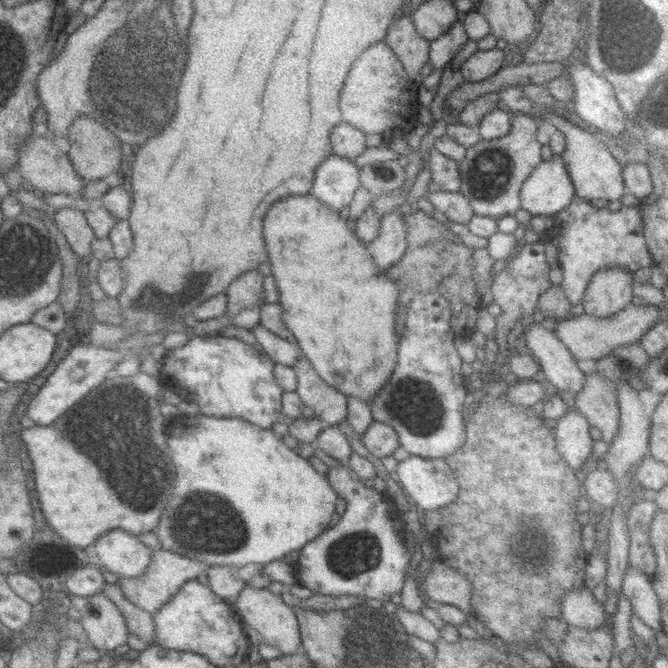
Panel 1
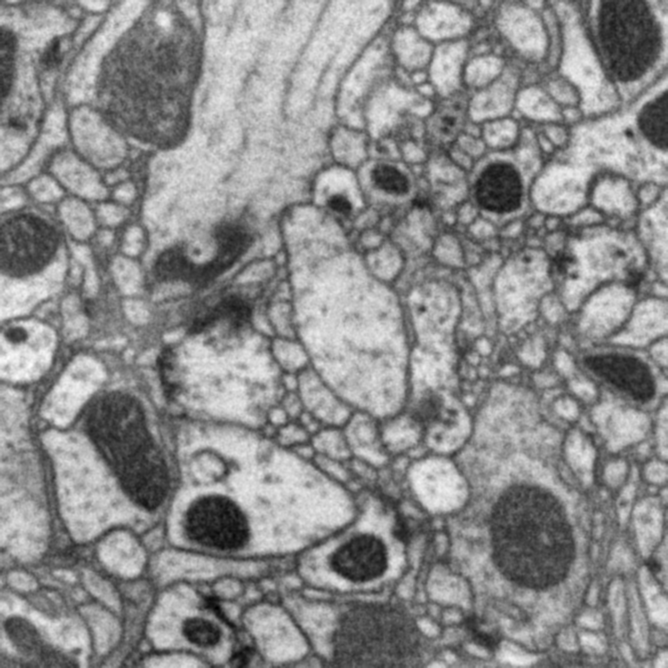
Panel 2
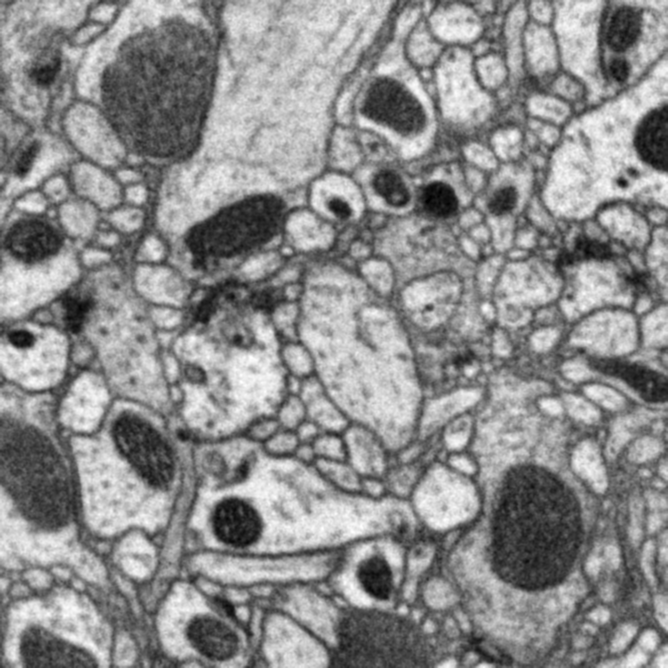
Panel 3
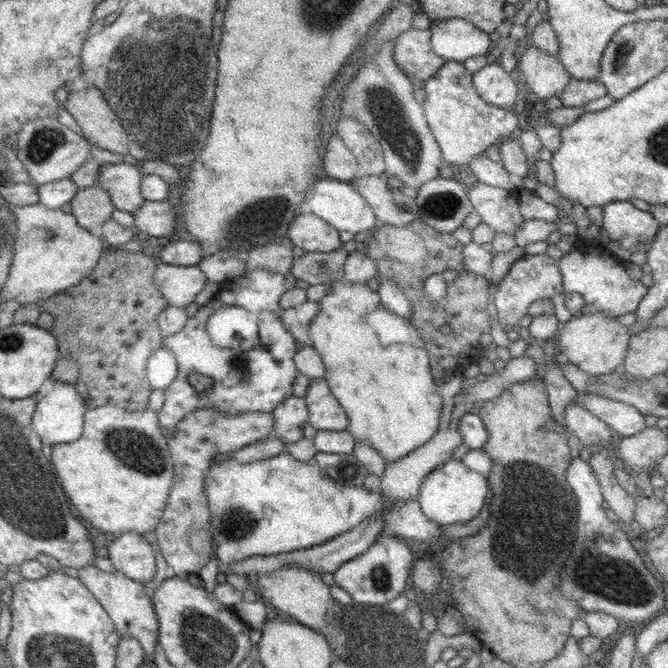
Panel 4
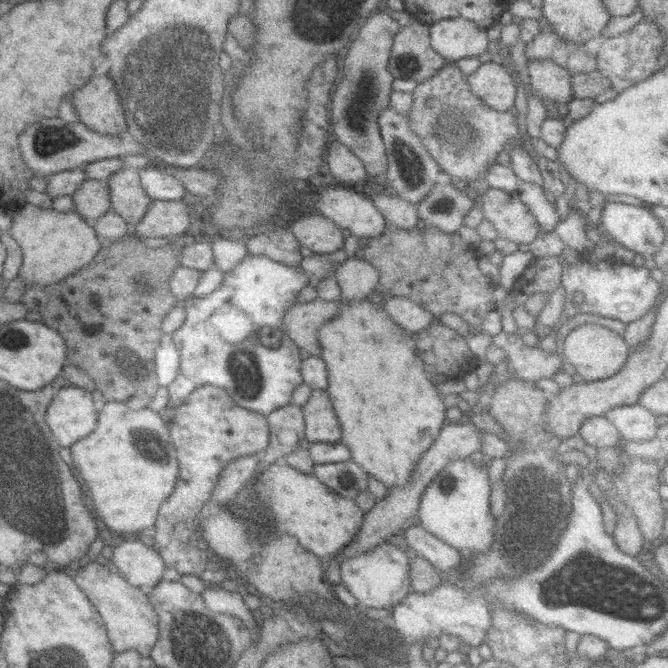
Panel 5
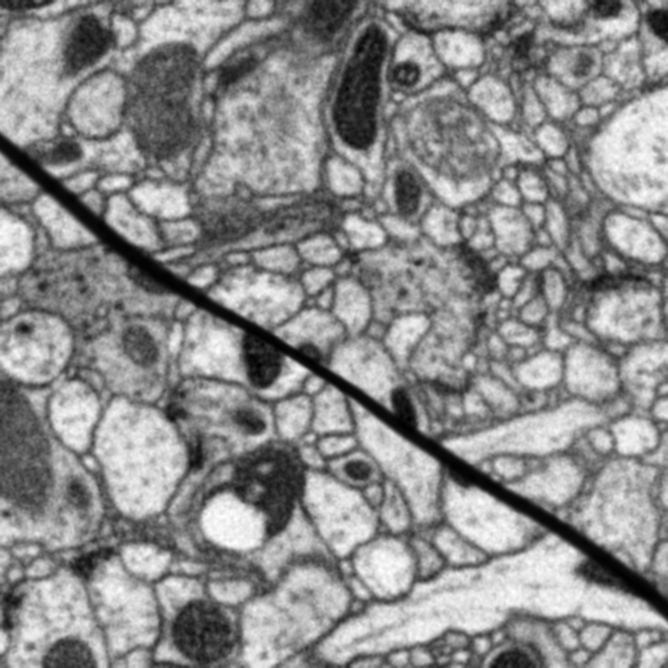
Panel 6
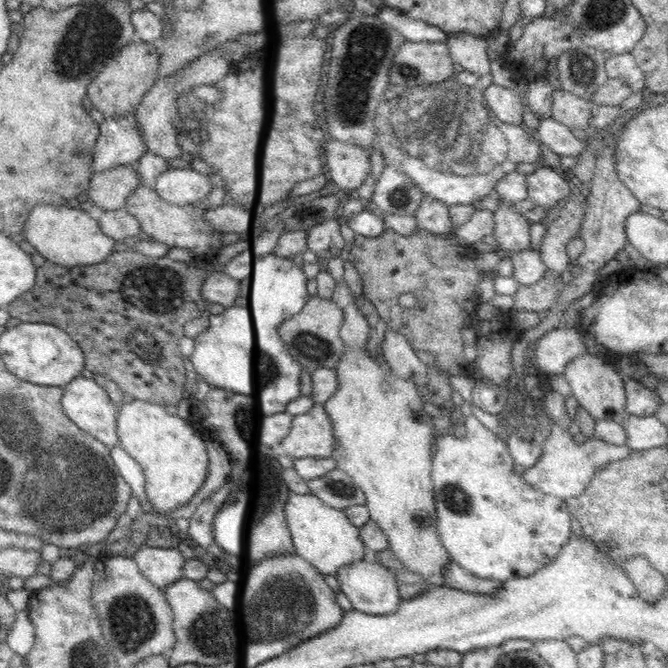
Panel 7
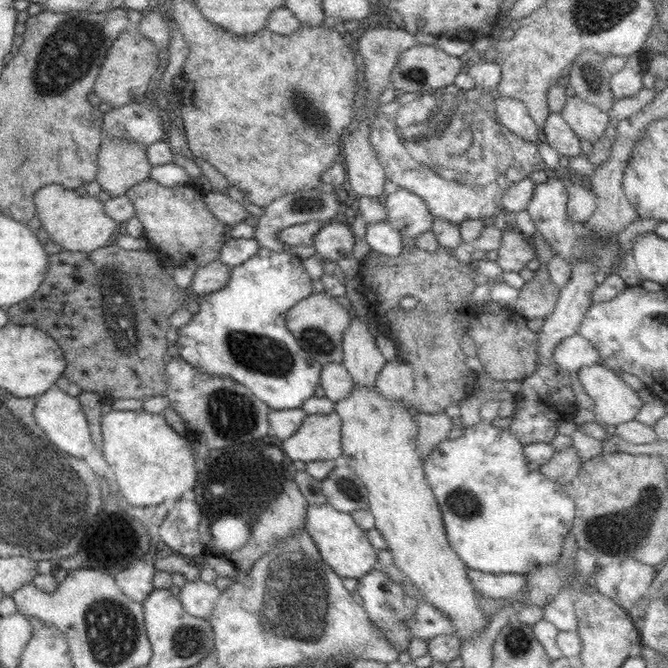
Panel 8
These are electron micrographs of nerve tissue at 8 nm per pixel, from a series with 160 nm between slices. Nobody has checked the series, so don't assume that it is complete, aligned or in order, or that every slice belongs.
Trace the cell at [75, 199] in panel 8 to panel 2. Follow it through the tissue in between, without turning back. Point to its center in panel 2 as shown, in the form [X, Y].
[25, 261]

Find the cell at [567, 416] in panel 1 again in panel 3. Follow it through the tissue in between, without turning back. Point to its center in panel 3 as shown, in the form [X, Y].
[587, 462]

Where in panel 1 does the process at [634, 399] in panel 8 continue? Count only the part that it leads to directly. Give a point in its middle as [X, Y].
[611, 290]

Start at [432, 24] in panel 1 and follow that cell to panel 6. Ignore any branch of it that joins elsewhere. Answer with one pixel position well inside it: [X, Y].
[458, 47]

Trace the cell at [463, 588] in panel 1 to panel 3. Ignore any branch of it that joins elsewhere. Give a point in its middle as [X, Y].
[439, 595]

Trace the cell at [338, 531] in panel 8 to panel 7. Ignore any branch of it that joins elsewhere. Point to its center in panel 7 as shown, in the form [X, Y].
[325, 539]

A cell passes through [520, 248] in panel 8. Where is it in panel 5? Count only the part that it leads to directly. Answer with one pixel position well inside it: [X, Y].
[505, 211]

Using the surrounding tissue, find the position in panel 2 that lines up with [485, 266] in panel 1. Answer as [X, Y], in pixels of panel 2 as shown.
[487, 270]

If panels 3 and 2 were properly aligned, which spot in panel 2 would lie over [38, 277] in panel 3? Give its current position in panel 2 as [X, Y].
[35, 273]

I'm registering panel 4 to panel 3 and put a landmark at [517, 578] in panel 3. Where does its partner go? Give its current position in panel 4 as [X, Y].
[515, 572]

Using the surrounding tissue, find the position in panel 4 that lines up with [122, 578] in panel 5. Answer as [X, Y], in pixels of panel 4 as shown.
[126, 574]

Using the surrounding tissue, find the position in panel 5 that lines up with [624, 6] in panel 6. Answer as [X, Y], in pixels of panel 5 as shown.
[627, 2]

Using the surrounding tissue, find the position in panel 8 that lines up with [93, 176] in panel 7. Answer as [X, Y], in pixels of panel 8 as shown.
[90, 169]

